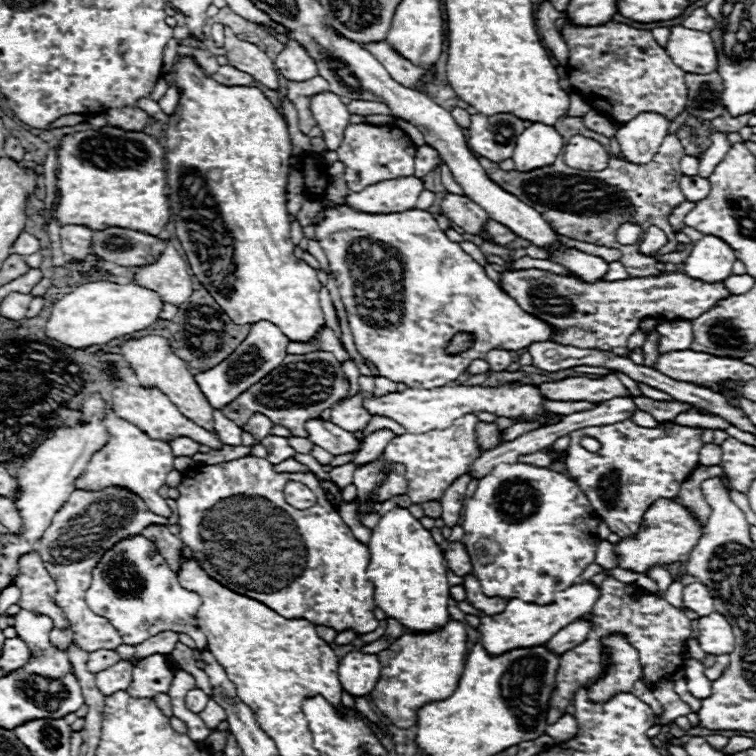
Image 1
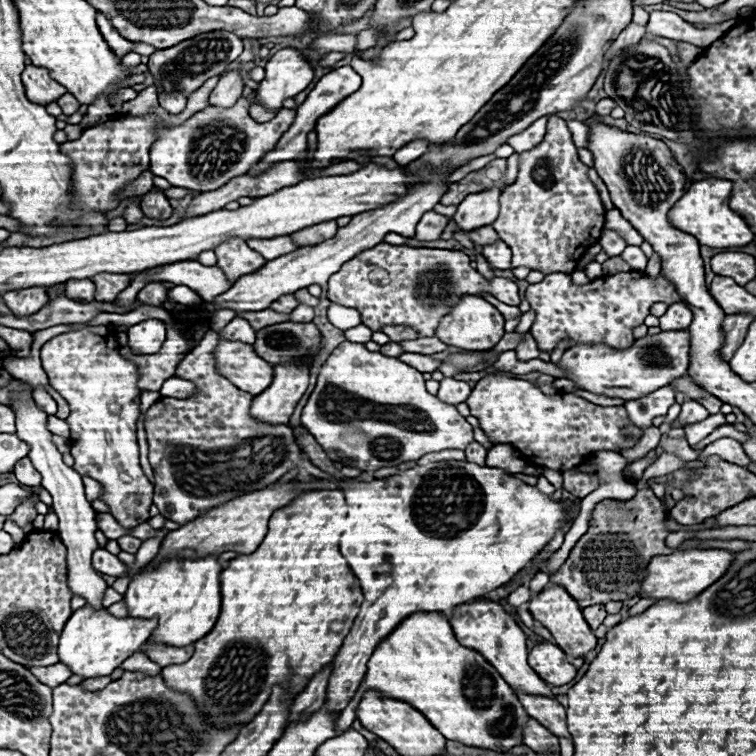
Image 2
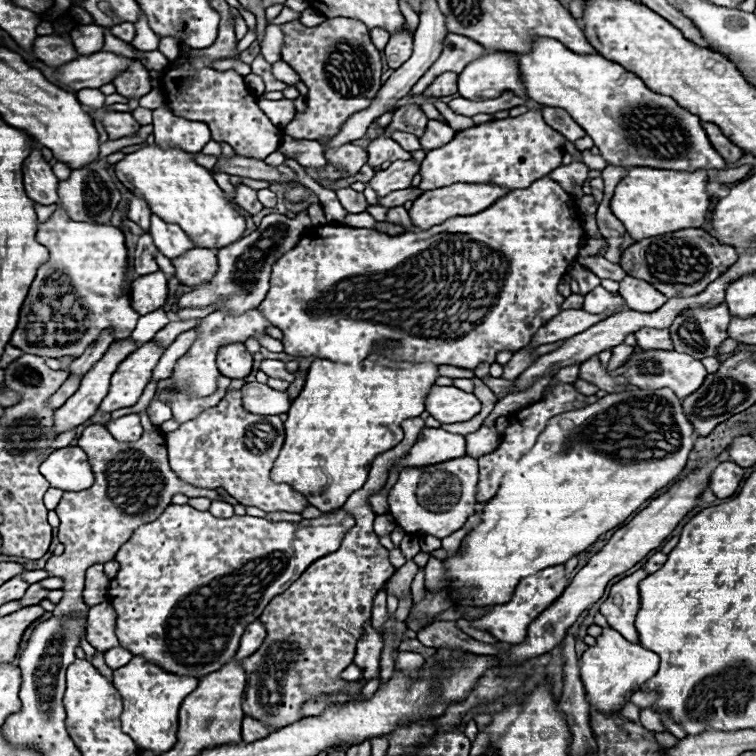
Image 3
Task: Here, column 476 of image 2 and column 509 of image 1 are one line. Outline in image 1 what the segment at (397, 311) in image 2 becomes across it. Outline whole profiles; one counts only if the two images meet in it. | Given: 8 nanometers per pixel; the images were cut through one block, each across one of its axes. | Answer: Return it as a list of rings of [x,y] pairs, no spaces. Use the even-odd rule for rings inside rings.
[[[528,268],[502,272],[502,286],[506,294],[510,294],[522,306],[522,310],[560,330],[560,336],[554,336],[554,342],[578,348],[608,350],[618,356],[628,354],[628,336],[634,334],[640,320],[694,320],[710,310],[718,300],[730,296],[724,282],[698,282],[682,272],[586,284],[538,268]]]

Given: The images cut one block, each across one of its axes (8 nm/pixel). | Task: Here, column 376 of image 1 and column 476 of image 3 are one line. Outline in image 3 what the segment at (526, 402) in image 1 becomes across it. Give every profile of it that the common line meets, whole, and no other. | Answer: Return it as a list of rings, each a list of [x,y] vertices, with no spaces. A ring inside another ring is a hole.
[[[432,386],[426,398],[426,410],[442,424],[466,422],[474,418],[480,408],[480,400],[472,392],[454,386]]]

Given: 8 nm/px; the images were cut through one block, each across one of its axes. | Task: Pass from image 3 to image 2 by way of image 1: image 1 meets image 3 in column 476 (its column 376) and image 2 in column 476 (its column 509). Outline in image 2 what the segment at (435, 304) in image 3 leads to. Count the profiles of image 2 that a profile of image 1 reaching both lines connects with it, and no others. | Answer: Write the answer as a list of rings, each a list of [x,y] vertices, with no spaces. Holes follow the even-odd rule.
[[[462,296],[456,306],[450,308],[446,316],[442,316],[434,336],[440,338],[448,346],[456,346],[462,350],[488,350],[492,348],[504,334],[504,318],[502,314],[480,296]],[[448,334],[448,336],[442,336]]]

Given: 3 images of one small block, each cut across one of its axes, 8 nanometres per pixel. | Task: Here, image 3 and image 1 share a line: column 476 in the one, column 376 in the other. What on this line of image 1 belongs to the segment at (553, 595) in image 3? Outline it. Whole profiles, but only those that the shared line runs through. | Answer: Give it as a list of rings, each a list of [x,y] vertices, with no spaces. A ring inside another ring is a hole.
[[[244,456],[188,470],[182,476],[178,492],[180,538],[214,580],[270,606],[286,618],[306,618],[316,626],[330,626],[336,632],[352,630],[356,634],[368,634],[378,628],[378,620],[374,618],[374,588],[364,580],[364,570],[370,562],[368,546],[354,538],[312,472],[274,472],[266,458]],[[292,480],[302,482],[316,494],[314,506],[296,510],[284,500],[284,486]]]

